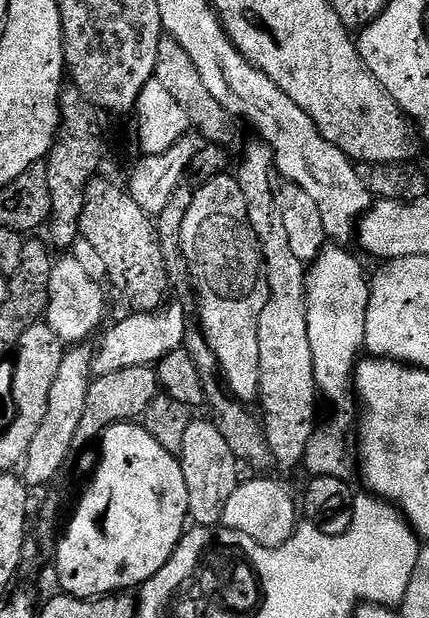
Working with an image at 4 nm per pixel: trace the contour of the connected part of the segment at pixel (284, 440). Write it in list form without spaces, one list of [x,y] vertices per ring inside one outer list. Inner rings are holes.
[[[252,137],[252,140],[250,140],[244,147],[244,156],[240,159],[240,172],[235,172],[234,178],[240,182],[242,197],[246,197],[246,213],[248,214],[250,225],[256,234],[256,240],[260,246],[260,255],[264,258],[264,278],[268,284],[268,300],[266,301],[266,309],[262,309],[262,317],[258,321],[258,369],[260,370],[260,398],[258,403],[259,406],[264,406],[264,415],[262,414],[264,436],[270,445],[272,462],[277,468],[279,466],[299,468],[306,457],[306,449],[310,445],[310,437],[314,437],[314,433],[318,426],[318,415],[316,419],[316,406],[321,406],[322,403],[322,400],[316,390],[316,378],[314,377],[314,355],[310,349],[310,333],[308,332],[308,280],[306,278],[306,265],[302,261],[298,261],[298,257],[294,257],[294,252],[290,250],[290,240],[282,221],[282,209],[278,209],[278,197],[280,196],[282,176],[278,168],[276,168],[274,153],[270,149],[270,145],[266,145],[263,139],[259,137]]]

